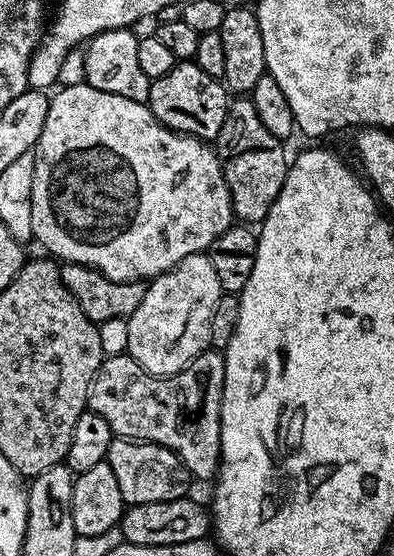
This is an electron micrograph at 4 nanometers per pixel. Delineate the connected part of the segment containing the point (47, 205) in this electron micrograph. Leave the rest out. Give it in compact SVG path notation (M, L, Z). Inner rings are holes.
M87 82L69 84L59 90L61 92L57 96L53 95L49 99L46 126L42 126L42 134L34 149L36 161L32 191L32 234L35 243L40 243L48 251L45 253L51 254L60 262L90 266L114 282L151 282L163 272L170 271L178 262L182 262L182 258L207 250L217 236L222 235L227 228L233 227L234 213L230 190L226 186L219 158L205 141L170 130L164 124L160 124L158 118L154 118L147 103L139 104L130 98L122 98L122 94L106 94L106 90L94 90L94 86Z

